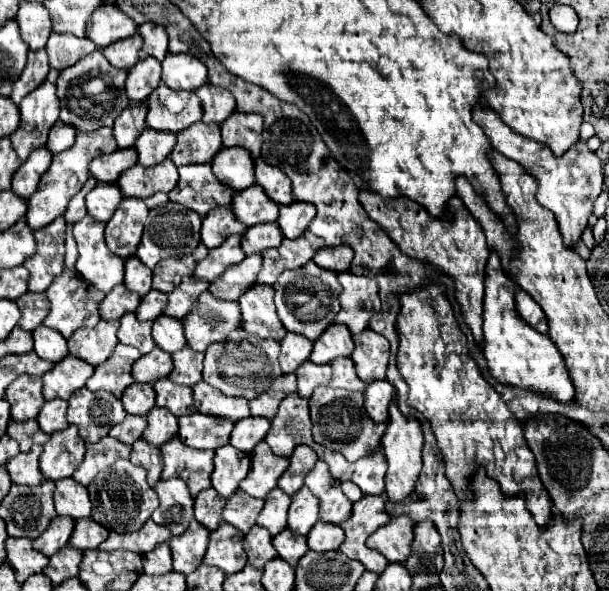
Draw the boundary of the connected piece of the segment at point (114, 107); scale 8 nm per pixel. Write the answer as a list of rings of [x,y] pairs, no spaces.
[[[99,49],[83,57],[75,65],[63,69],[57,79],[61,121],[75,127],[77,131],[95,131],[99,127],[113,127],[115,117],[119,117],[119,113],[129,105],[129,99],[125,95],[125,77],[127,73],[115,69]]]

